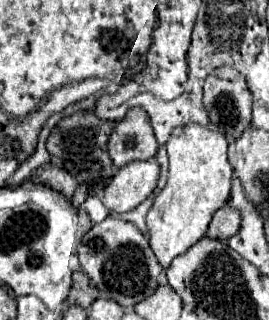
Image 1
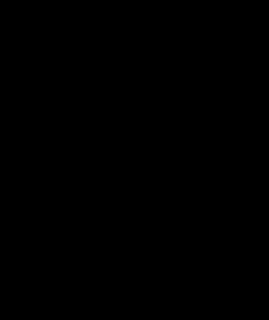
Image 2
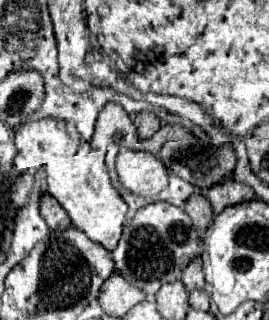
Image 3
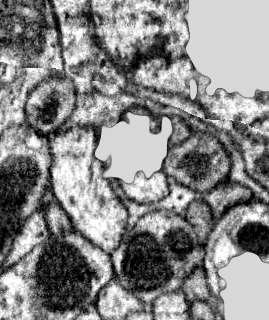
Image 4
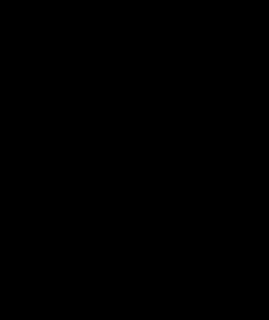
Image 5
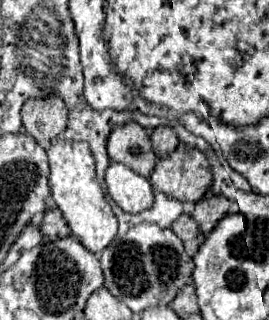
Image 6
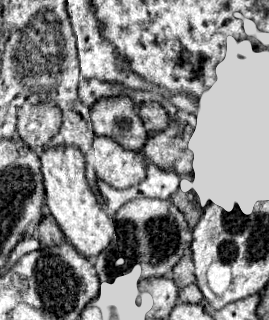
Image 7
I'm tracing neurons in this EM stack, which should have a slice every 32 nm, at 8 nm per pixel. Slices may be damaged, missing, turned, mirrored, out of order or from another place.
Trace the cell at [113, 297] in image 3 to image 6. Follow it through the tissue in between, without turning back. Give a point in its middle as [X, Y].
[103, 311]

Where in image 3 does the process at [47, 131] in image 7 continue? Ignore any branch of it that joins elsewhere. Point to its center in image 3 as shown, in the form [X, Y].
[20, 94]

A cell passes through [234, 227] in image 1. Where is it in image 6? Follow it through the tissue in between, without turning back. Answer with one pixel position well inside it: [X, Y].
[54, 228]

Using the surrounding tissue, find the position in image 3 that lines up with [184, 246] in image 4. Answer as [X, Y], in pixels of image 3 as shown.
[183, 238]

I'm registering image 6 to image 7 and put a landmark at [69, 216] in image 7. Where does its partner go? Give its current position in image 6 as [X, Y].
[77, 209]

